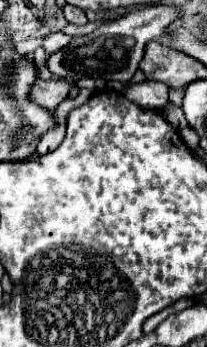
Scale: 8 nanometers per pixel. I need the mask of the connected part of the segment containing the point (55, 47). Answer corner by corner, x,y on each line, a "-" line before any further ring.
61,31
49,33
47,37
43,37
43,47
45,47
47,53
57,53
57,51
61,51
63,47
67,47
69,43
71,43
71,37
65,35
65,33
61,33

